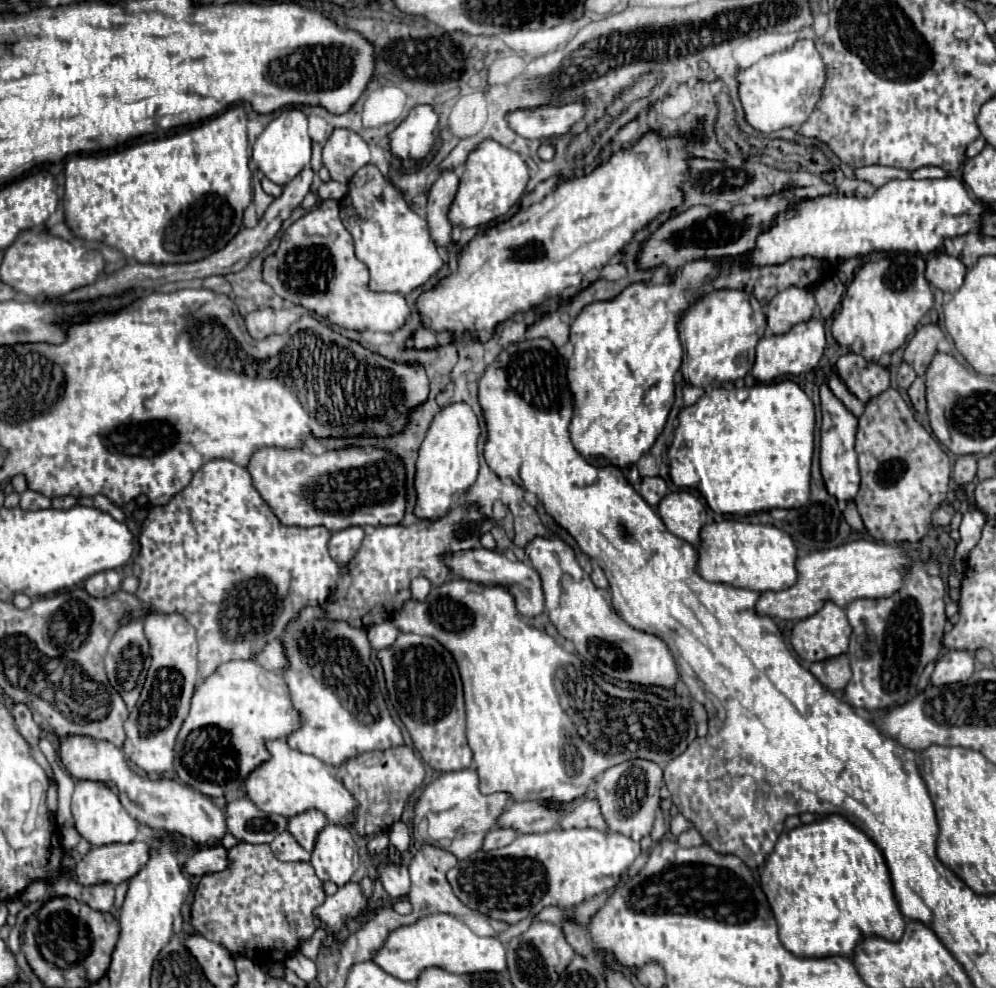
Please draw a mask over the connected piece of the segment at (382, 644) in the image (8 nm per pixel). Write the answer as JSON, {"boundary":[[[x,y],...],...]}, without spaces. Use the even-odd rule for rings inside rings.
{"boundary":[[[384,620],[382,624],[374,624],[368,628],[368,640],[374,650],[388,648],[398,636],[398,628],[392,624],[392,620]]]}

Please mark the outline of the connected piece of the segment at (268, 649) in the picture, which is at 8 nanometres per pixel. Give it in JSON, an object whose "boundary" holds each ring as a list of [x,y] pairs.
{"boundary":[[[272,640],[268,642],[258,654],[254,654],[254,660],[266,668],[266,670],[282,670],[286,666],[286,654],[282,652],[282,642],[280,640]]]}

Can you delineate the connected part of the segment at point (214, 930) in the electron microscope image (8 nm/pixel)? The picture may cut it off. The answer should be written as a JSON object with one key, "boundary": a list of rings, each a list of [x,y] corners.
{"boundary":[[[238,842],[234,848],[228,850],[228,860],[230,866],[226,870],[212,872],[200,878],[194,890],[190,910],[192,926],[204,938],[222,944],[232,956],[248,956],[256,964],[284,962],[298,950],[300,942],[310,940],[314,930],[320,926],[320,920],[314,916],[314,910],[326,898],[322,888],[324,882],[316,876],[310,862],[280,862],[272,854],[270,844]]]}

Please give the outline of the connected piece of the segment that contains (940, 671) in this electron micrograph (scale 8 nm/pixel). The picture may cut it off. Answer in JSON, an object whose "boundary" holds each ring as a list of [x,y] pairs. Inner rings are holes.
{"boundary":[[[948,650],[944,656],[938,658],[930,682],[934,686],[946,686],[968,680],[972,672],[974,672],[974,658],[966,650]]]}

